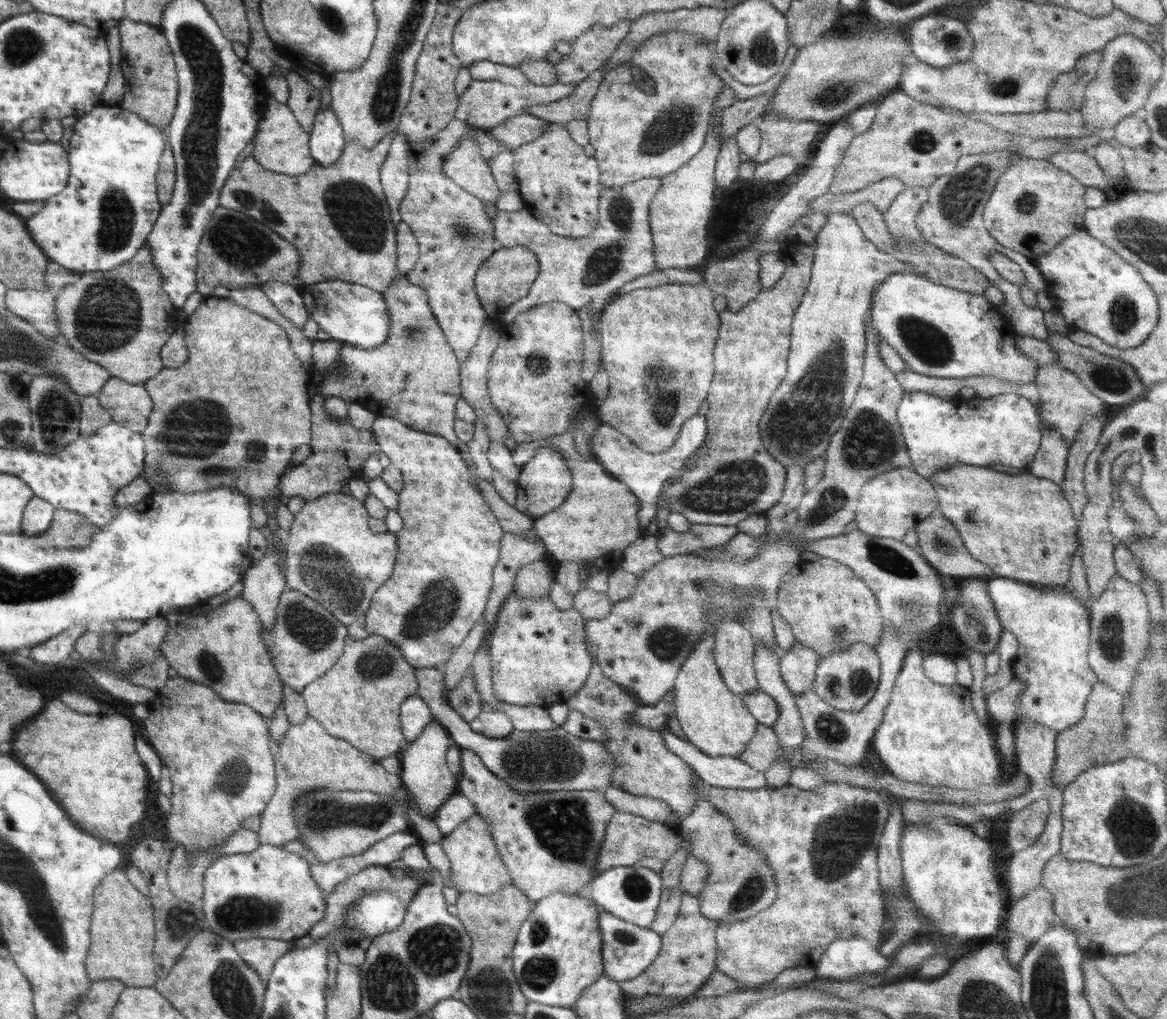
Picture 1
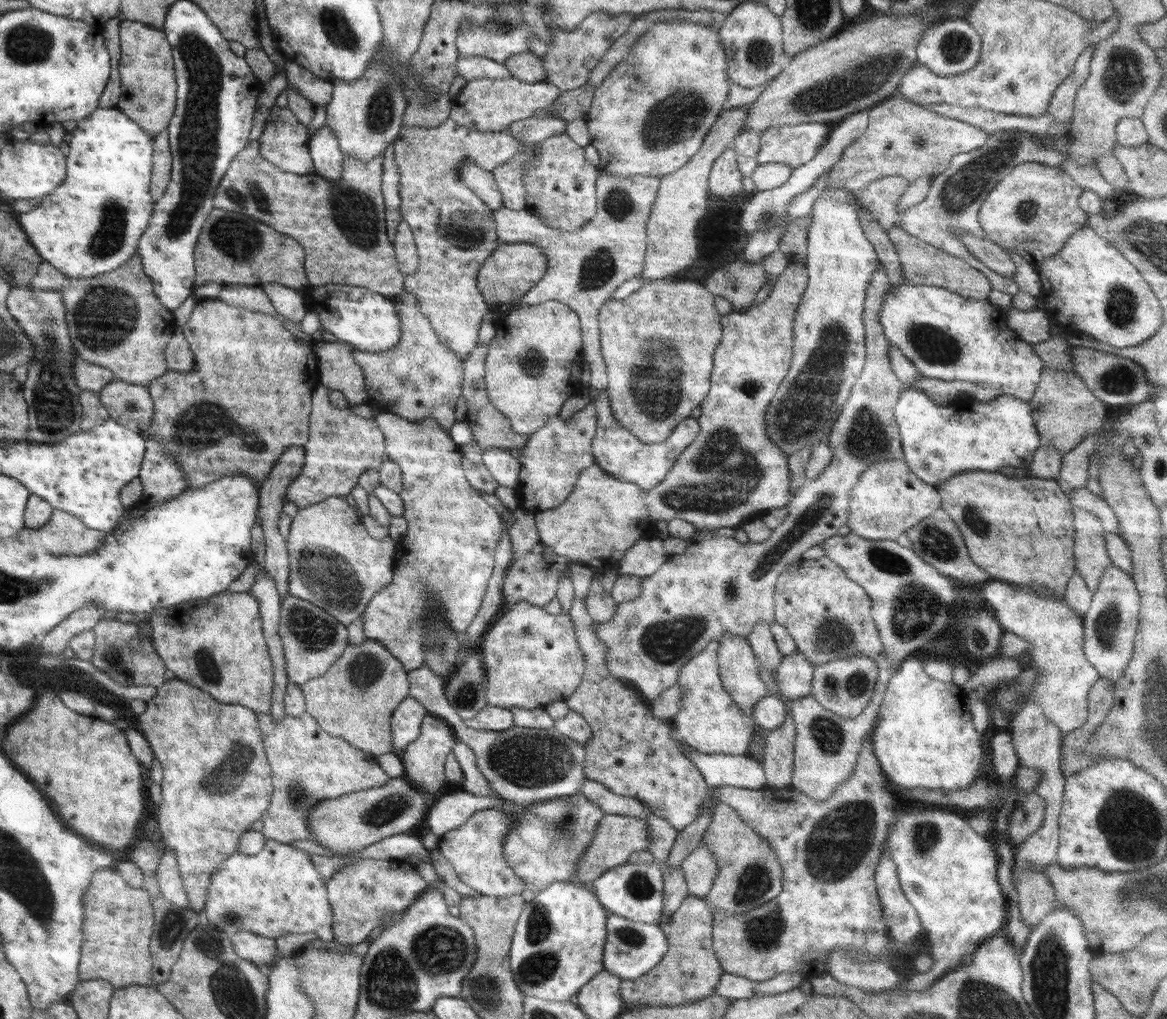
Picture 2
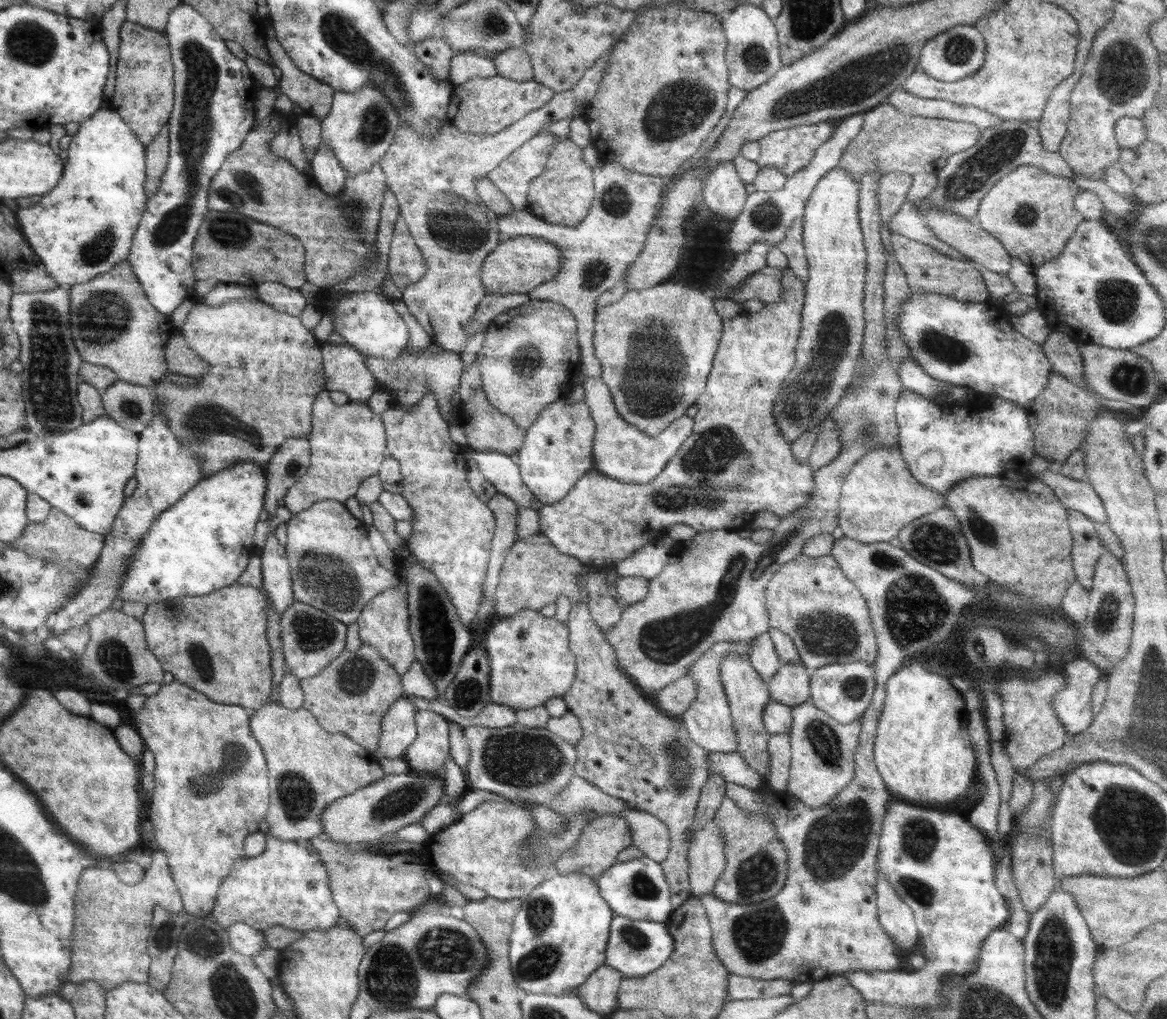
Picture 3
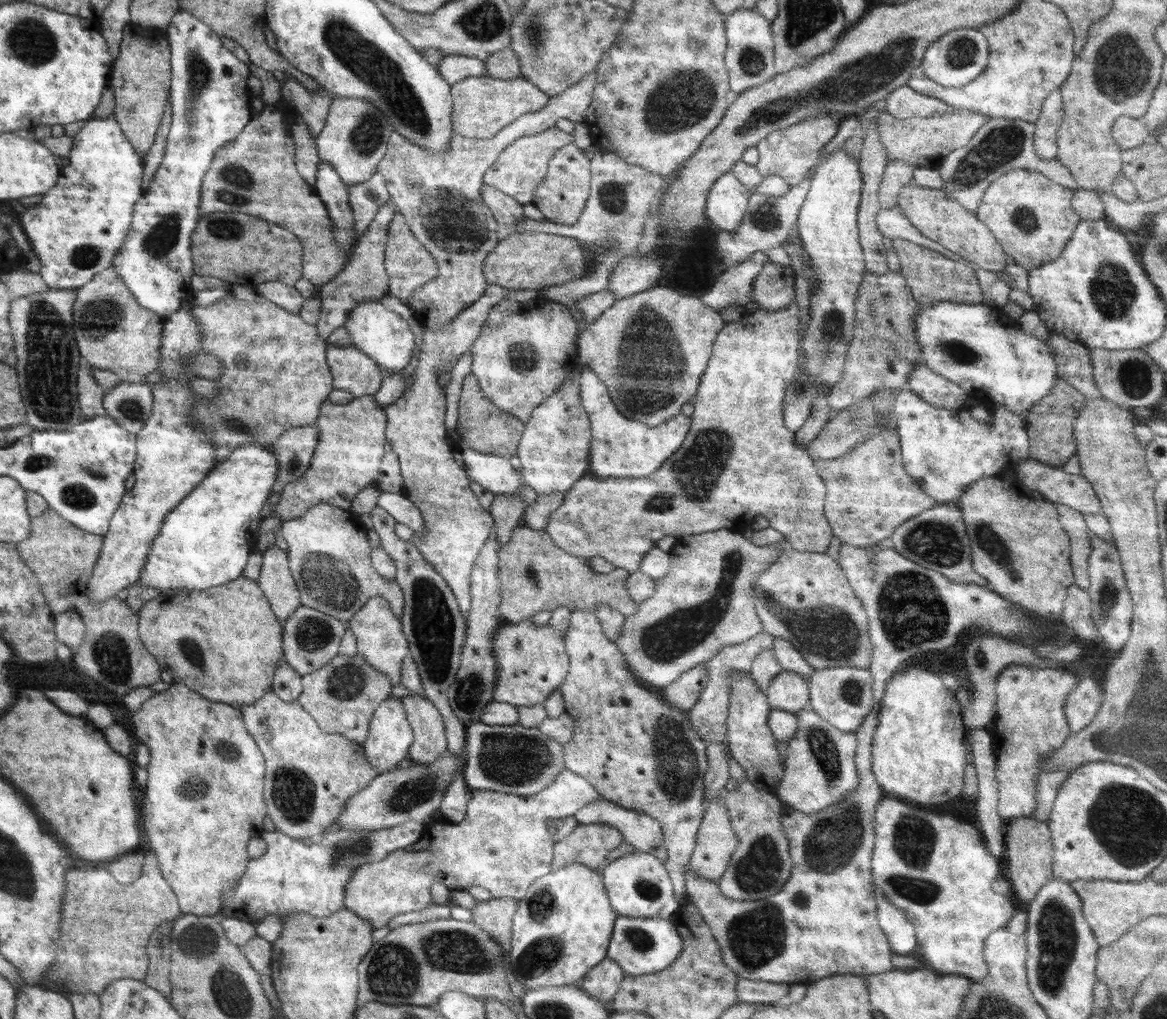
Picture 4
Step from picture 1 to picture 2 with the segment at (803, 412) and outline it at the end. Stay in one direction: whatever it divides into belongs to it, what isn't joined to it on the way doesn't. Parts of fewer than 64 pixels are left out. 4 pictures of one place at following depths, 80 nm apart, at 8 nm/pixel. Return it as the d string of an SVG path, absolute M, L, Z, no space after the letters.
M828 186L814 201L810 214L813 221L807 236L808 250L805 264L809 279L802 300L796 309L791 368L766 410L766 434L788 457L801 448L812 449L820 444L823 438L828 437L864 367L863 310L867 288L881 262L875 248L864 236L857 206L858 203L852 197L852 190Z

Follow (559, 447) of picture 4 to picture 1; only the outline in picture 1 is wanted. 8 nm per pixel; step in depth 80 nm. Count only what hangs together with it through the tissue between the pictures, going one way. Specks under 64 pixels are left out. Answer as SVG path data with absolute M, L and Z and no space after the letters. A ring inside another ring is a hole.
M673 268L661 271L654 271L644 276L639 276L630 282L627 282L622 288L618 289L618 297L614 298L602 311L600 315L599 330L601 333L602 344L602 360L604 362L604 371L609 377L608 394L604 400L596 408L592 409L590 415L586 415L584 419L578 421L579 426L575 428L573 433L576 443L577 451L586 459L592 459L592 454L588 448L588 441L592 438L595 430L600 424L610 425L617 428L620 432L626 435L636 446L640 447L646 452L664 452L670 448L675 442L676 437L679 435L682 424L688 418L695 416L702 402L707 399L708 393L711 388L712 380L714 379L714 348L719 335L720 321L719 312L714 309L713 300L715 297L708 285L705 284L702 270L699 268ZM549 444L540 446L532 460L529 460L528 464L521 468L518 481L515 484L518 490L514 505L522 514L533 521L558 508L573 488L572 473L569 471L565 458L555 446L549 446Z

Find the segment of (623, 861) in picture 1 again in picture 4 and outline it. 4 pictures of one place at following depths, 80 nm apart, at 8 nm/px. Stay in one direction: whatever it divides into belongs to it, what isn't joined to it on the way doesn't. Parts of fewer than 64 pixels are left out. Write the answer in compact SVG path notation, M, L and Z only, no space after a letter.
M579 824L568 837L554 844L551 871L574 863L600 871L607 864L606 857L623 841L622 834L610 824Z

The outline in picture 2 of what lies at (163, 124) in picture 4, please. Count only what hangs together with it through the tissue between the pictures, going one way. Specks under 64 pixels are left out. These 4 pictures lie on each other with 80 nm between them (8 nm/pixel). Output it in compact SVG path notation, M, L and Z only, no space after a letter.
M166 129L153 137L152 147L153 165L150 192L156 201L164 196L171 177L172 155Z

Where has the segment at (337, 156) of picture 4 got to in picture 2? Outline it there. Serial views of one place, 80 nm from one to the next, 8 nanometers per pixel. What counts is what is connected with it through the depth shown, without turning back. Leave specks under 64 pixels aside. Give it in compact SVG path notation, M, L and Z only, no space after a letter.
M372 61L364 74L355 81L349 83L342 79L336 79L333 83L333 93L330 102L326 106L327 115L325 124L334 131L334 138L340 146L340 150L346 157L354 157L357 161L369 161L383 154L385 148L392 145L398 137L403 126L403 115L407 111L407 98L401 89L399 76L386 65L378 61Z

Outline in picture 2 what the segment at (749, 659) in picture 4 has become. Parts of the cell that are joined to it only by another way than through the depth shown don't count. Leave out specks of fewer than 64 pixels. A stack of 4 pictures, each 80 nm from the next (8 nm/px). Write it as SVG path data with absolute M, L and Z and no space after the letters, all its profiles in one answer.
M710 641L698 655L693 656L679 670L677 683L683 688L679 708L684 714L698 714L700 748L706 754L747 755L753 736L753 720L745 717L735 700L722 687L717 663L719 641Z

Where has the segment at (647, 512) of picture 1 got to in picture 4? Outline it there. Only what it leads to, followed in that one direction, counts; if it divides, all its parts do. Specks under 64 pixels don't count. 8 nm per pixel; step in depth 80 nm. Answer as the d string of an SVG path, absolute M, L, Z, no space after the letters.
M588 368L580 374L580 398L591 425L592 440L589 448L588 474L598 480L643 478L656 472L683 443L692 420L679 413L674 419L659 426L648 426L625 418L616 409L606 386Z

